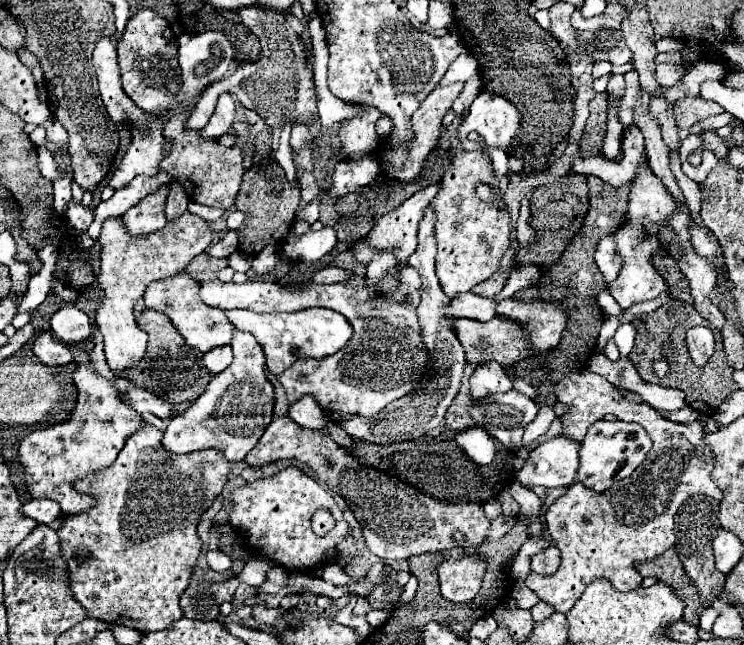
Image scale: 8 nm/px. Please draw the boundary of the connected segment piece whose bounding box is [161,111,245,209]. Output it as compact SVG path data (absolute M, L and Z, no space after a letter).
M187 111L173 113L165 125L165 135L173 139L173 151L169 157L163 159L161 167L173 175L173 179L181 185L189 185L187 193L191 199L219 209L229 209L235 205L235 195L241 187L241 177L245 173L243 169L243 155L237 147L223 147L217 141L203 139L199 131L185 131L185 115Z

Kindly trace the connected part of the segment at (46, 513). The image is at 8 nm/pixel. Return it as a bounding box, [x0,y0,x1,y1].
[19,499,61,525]

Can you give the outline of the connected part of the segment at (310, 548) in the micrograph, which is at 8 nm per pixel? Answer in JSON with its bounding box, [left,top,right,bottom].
[229,467,349,569]

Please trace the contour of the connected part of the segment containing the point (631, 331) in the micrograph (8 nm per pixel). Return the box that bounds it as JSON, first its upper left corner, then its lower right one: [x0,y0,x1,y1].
[615,325,635,357]

